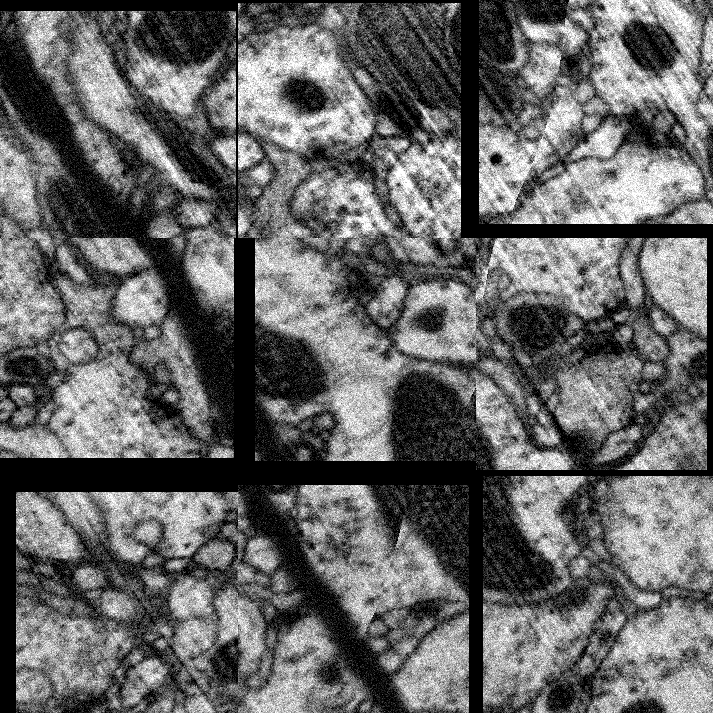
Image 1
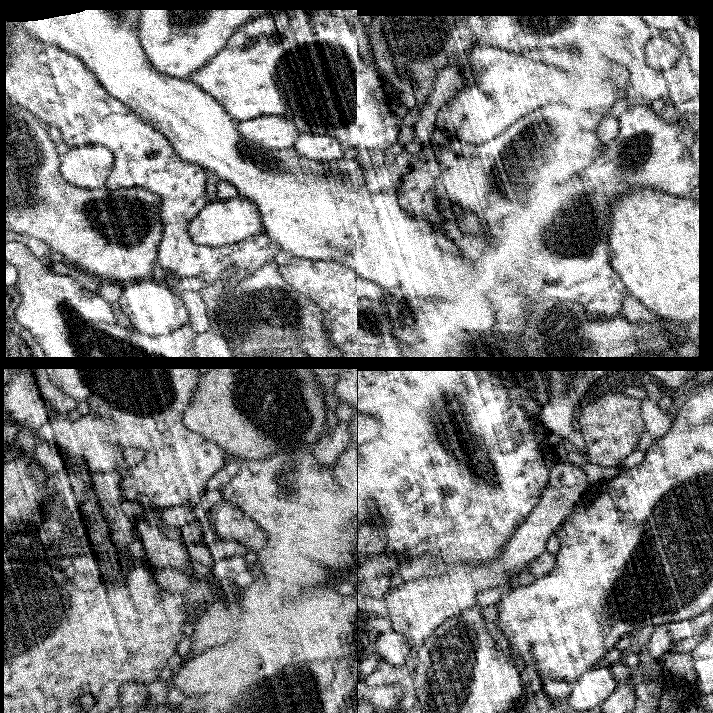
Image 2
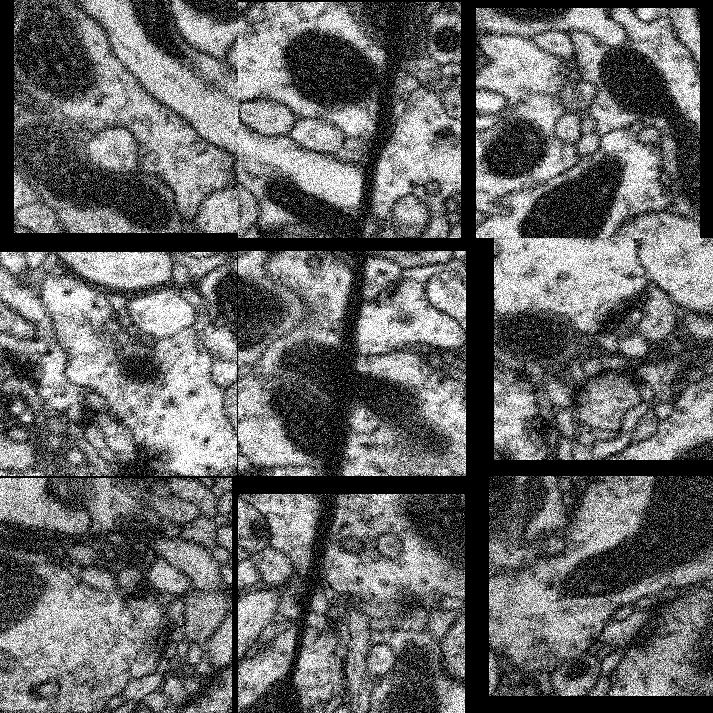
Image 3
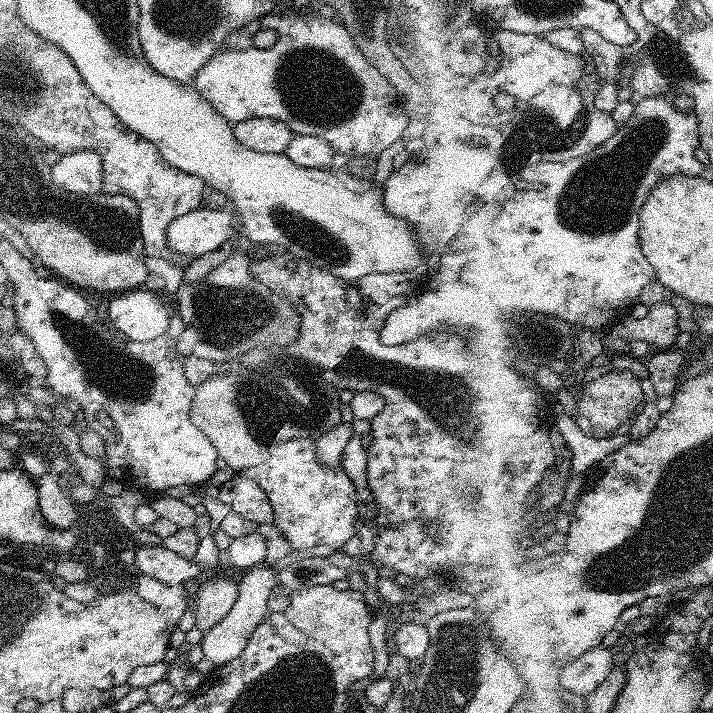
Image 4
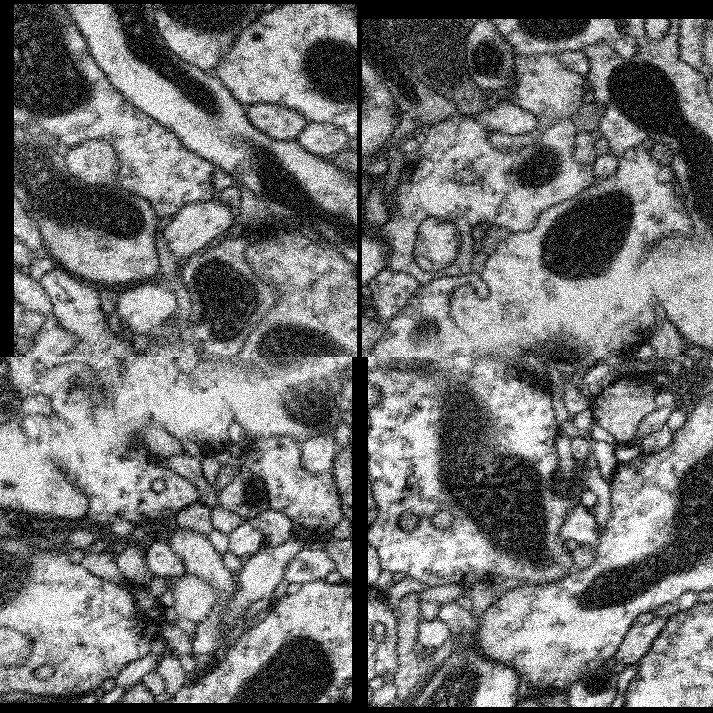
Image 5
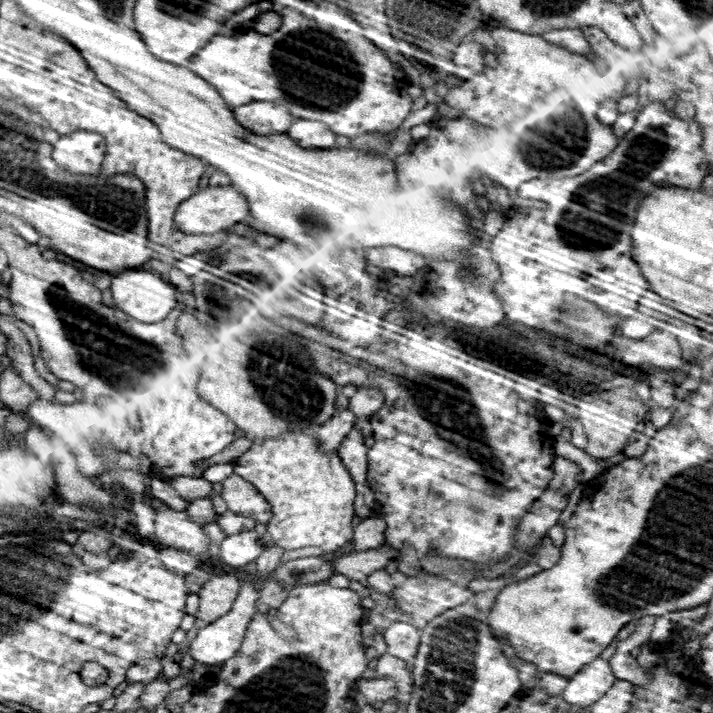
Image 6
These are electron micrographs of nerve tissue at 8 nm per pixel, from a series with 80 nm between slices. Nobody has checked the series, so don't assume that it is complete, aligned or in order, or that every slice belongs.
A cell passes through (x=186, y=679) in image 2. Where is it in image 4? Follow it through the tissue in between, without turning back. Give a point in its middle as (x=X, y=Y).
(x=225, y=641)

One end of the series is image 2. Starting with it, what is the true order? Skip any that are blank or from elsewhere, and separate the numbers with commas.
2, 6, 4, 3, 5, 1

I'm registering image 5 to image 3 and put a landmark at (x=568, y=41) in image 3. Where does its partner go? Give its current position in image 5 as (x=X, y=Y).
(x=586, y=57)

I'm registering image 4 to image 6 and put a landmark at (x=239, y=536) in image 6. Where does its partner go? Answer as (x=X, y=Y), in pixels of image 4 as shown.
(x=243, y=537)

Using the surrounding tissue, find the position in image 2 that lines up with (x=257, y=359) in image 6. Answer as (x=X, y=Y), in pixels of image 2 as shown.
(x=248, y=386)

